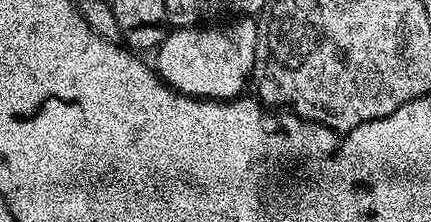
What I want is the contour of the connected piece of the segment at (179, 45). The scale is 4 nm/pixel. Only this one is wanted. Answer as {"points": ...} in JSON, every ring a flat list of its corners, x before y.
{"points":[[232,18,207,26,177,28,169,31,155,49,154,67,175,92,184,96,199,96,202,100,235,100,247,89,244,87,249,87,257,46,258,30,256,20,252,18]]}

